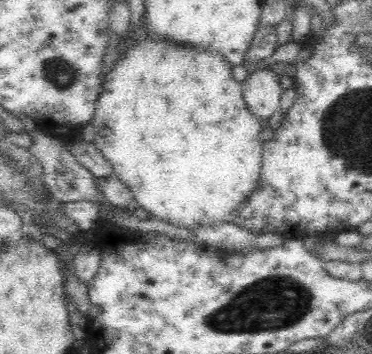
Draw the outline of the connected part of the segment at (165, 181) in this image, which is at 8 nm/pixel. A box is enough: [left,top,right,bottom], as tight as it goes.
[90,27,264,229]

